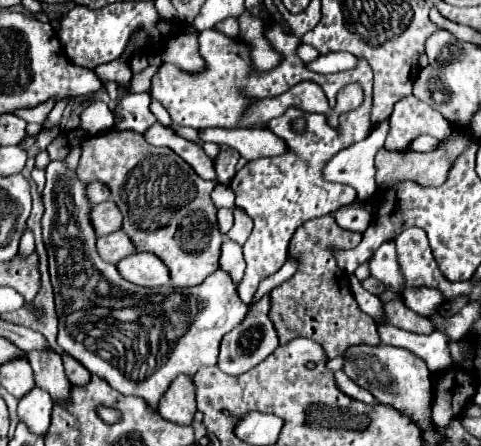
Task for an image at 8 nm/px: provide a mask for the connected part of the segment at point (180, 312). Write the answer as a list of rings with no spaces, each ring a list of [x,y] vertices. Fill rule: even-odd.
[[[52,162],[46,168],[46,188],[42,196],[44,214],[41,220],[44,244],[50,260],[50,278],[56,296],[56,312],[60,320],[58,346],[68,356],[78,360],[90,374],[96,374],[102,380],[106,380],[114,390],[122,394],[140,396],[152,408],[156,408],[158,400],[176,380],[176,376],[194,376],[200,366],[216,364],[220,340],[226,332],[230,332],[244,320],[248,306],[238,298],[230,274],[222,268],[218,268],[214,274],[210,274],[202,284],[194,288],[174,288],[172,284],[158,288],[142,288],[126,282],[118,274],[116,266],[104,262],[96,252],[96,234],[94,228],[90,228],[88,220],[88,210],[92,204],[84,198],[86,184],[80,182],[76,174],[68,172],[66,166],[60,164],[62,162]],[[132,304],[144,308],[144,312],[138,312],[138,316],[142,318],[132,320]]]

